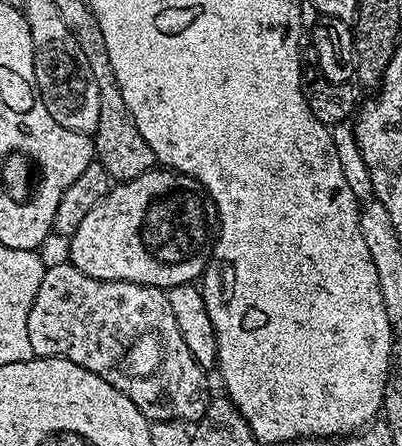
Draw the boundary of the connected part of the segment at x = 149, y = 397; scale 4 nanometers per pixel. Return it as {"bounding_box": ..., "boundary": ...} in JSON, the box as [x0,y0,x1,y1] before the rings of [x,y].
{"bounding_box":[29,263,208,422],"boundary":[[[70,263],[48,264],[43,270],[37,299],[29,311],[29,343],[33,343],[35,357],[64,357],[105,379],[117,391],[124,393],[146,416],[153,421],[198,422],[207,409],[208,370],[189,355],[185,339],[173,319],[166,292],[148,285],[128,281],[102,281],[93,279]]]}

